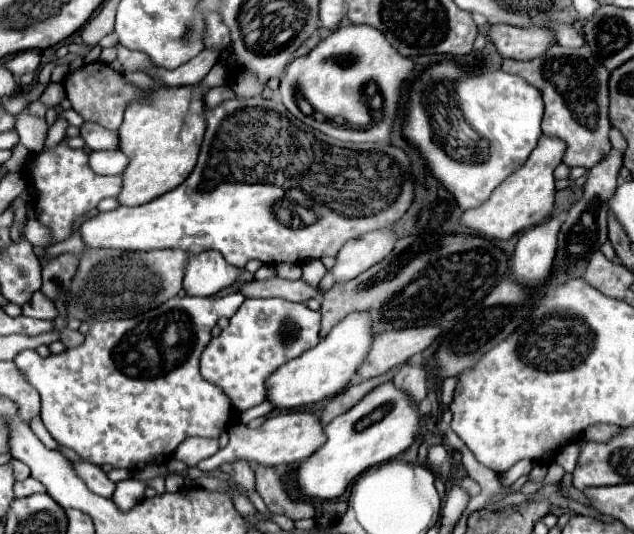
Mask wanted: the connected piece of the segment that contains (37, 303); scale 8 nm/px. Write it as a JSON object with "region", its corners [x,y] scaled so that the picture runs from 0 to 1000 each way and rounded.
{"region":[[[57,545],[47,560],[47,567],[35,571],[35,590],[54,594],[54,597],[85,597],[91,590],[85,567],[66,552],[66,545]]]}

